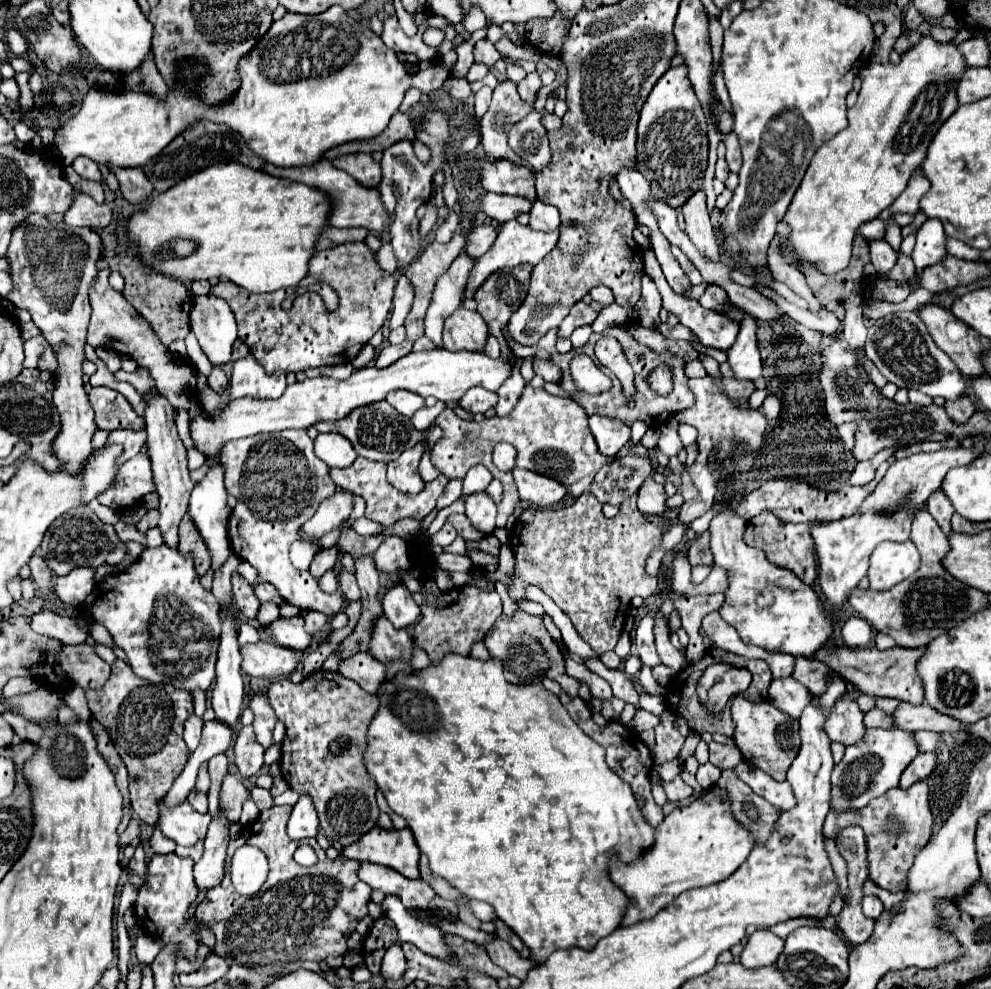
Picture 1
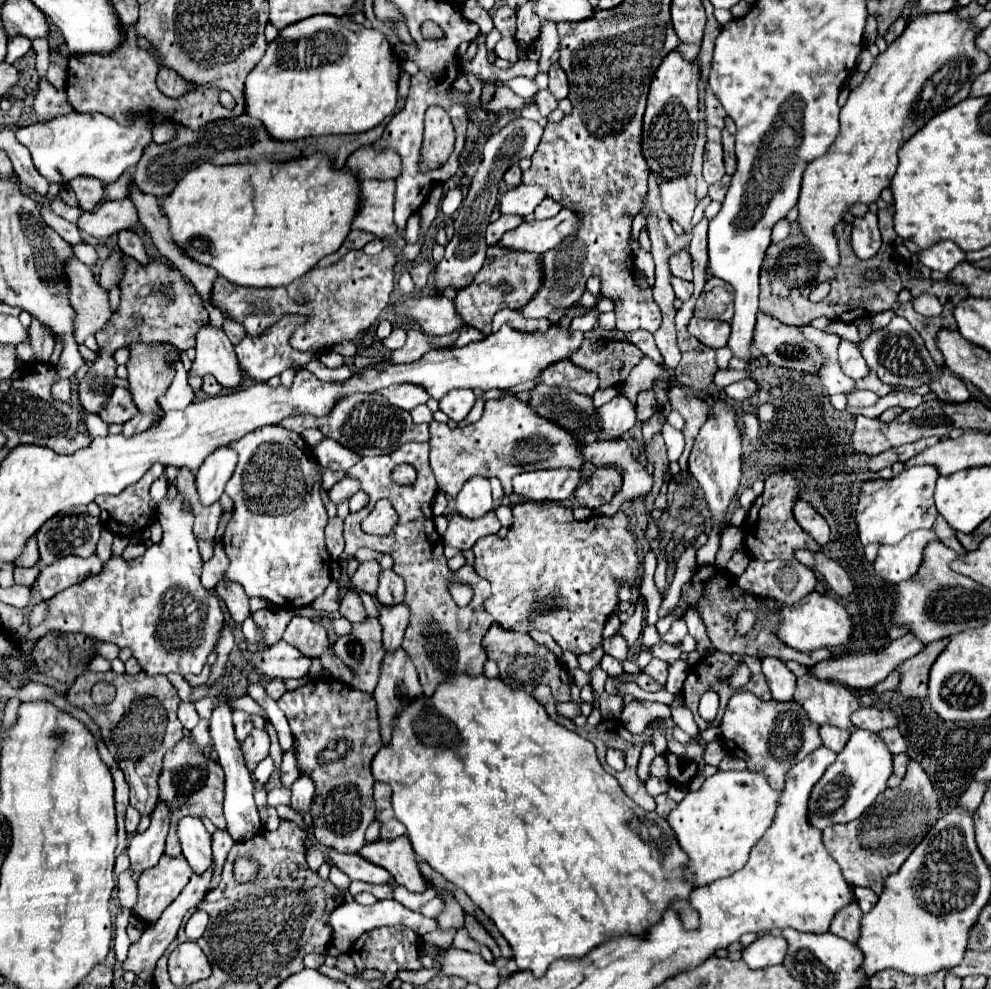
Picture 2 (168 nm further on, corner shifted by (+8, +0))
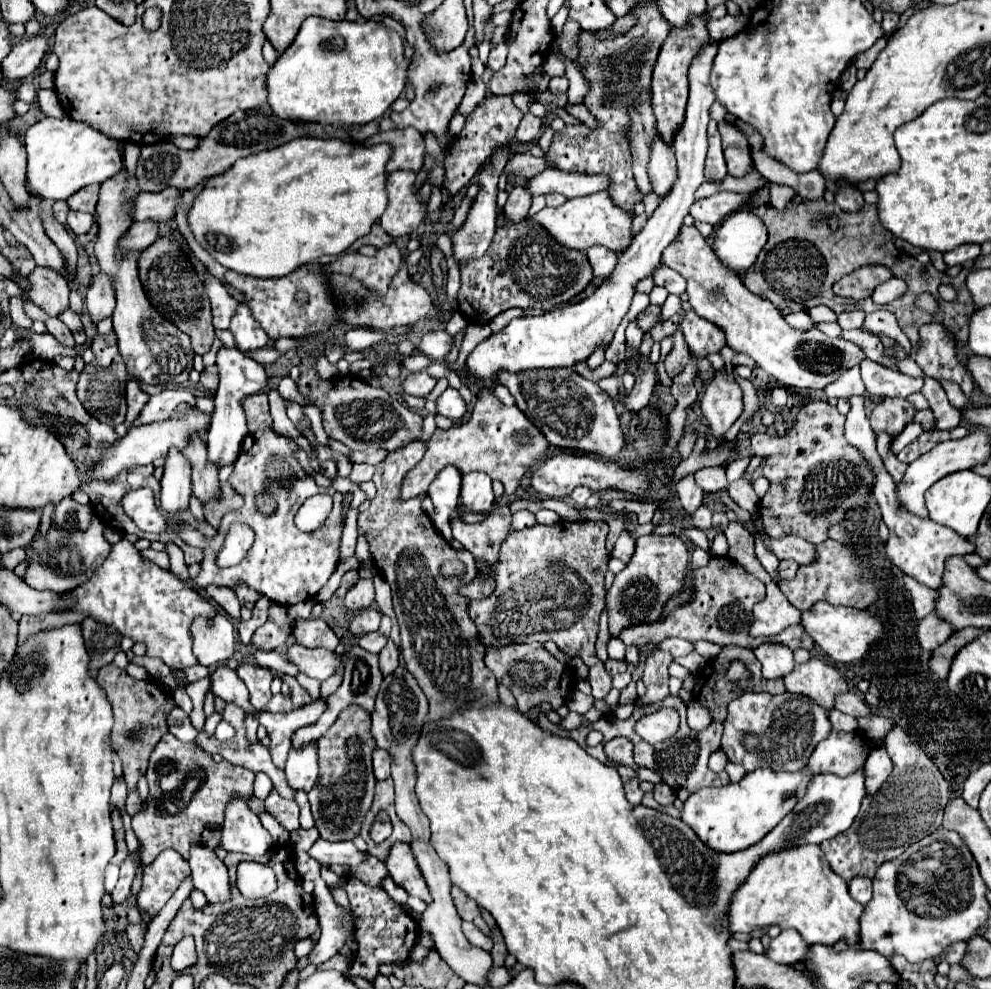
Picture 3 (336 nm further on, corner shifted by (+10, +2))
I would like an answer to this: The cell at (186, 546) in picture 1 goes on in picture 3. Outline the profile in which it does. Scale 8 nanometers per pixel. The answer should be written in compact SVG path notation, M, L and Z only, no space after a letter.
M205 439L193 441L193 445L187 445L183 449L185 459L191 463L193 469L193 493L201 501L201 505L207 505L211 499L219 497L219 477L217 469L209 465L207 453L205 453Z

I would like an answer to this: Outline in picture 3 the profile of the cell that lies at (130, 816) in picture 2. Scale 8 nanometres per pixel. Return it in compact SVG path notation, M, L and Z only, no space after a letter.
M131 791L129 795L127 795L127 799L125 802L125 807L127 813L132 817L134 816L138 811L142 809L142 801L139 798L139 795L137 795L137 791Z

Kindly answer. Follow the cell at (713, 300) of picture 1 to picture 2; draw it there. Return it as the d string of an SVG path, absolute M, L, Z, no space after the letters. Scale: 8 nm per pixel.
M671 277L671 285L673 285L675 295L677 295L681 301L687 301L687 299L693 295L693 283L689 283L689 281L683 281L683 279L679 279L679 277Z

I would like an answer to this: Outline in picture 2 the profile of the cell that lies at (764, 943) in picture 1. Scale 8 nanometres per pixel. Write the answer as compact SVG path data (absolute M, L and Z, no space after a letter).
M763 935L755 943L743 949L743 961L751 969L761 969L769 965L779 965L783 963L787 955L787 941L779 935Z

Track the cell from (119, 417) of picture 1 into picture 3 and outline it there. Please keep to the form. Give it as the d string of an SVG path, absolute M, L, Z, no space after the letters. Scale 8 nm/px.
M129 381L127 389L125 389L125 399L127 399L125 421L131 425L135 421L135 417L137 417L137 413L143 409L143 405L149 401L149 395L135 381Z

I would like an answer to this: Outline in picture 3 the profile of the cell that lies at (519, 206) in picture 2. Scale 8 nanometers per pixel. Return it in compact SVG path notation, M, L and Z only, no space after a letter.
M545 169L543 173L531 177L525 183L525 189L531 193L531 197L539 197L539 195L547 195L547 193L561 193L567 199L571 199L571 197L605 191L607 185L609 185L607 177L561 173L559 169Z

